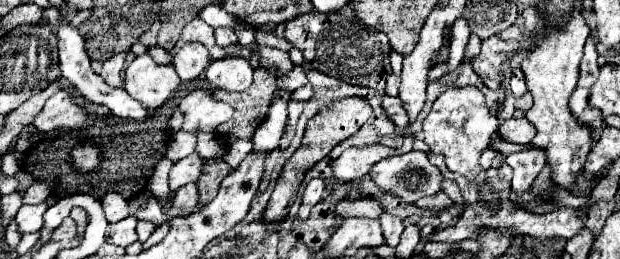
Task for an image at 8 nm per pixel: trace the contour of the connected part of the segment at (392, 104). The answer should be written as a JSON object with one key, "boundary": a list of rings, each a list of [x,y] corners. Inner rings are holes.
{"boundary":[[[383,96],[383,108],[385,108],[387,116],[395,122],[397,132],[403,132],[407,122],[409,122],[409,114],[405,112],[403,102],[399,98],[393,98],[393,96]]]}

